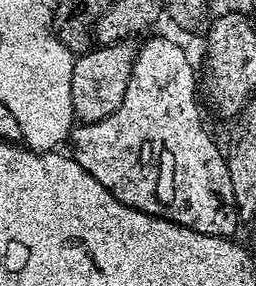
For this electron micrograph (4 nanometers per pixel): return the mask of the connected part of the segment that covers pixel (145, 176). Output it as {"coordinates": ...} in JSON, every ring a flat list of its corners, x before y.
{"coordinates":[[150,37,142,46,140,44,137,46,132,75,128,79,128,91,124,91,124,99,120,103,120,107,116,107,116,111,112,111,112,115,108,115,99,121,75,124,68,138,68,145,69,148,74,148,72,150,74,161,80,163,80,167,84,167,84,171,88,171,88,175,92,175,92,179,96,179,96,183,103,185,120,203,144,211,153,217,162,217,165,221,183,225,197,233,212,235,213,237,233,238,238,225,240,226,240,218,236,207,236,199,232,195,232,179,228,175,228,167,219,142,217,145,210,138,210,133,206,130,205,123,202,122,202,113,198,110,198,89,200,93,199,84,197,87,194,83,194,65,190,62,189,55,176,42,169,41,166,37]]}

